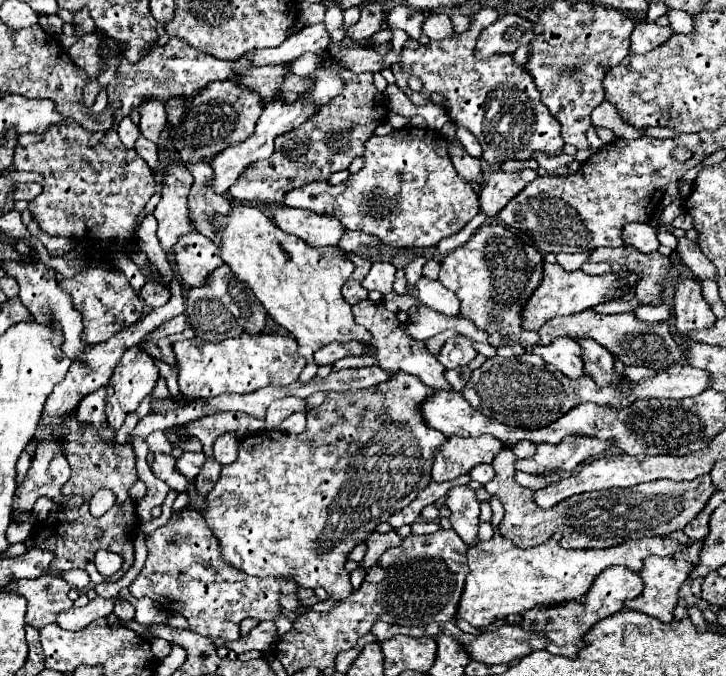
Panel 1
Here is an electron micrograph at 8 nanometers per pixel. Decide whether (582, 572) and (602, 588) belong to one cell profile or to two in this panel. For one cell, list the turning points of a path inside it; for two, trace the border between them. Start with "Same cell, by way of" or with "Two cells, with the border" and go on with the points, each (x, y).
Two cells, with the border (558, 604), (584, 600), (585, 595), (591, 590), (595, 579), (605, 569), (623, 566), (631, 571), (638, 572)

